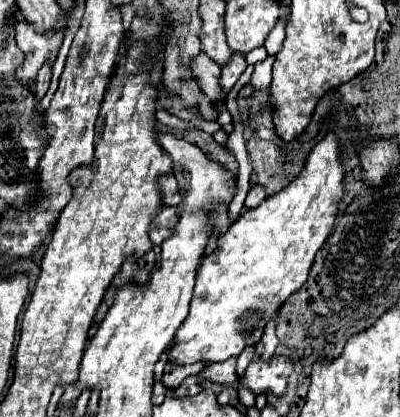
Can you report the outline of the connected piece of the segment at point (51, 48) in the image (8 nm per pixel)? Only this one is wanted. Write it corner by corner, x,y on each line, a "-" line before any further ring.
66,16
62,18
62,22
58,26
56,36
48,40
44,36
36,34
26,20
18,22
18,26
16,26
16,44
26,54
24,64
18,68
18,78
22,78
22,82
34,84
36,72
40,70
40,66
46,60
48,62
56,60
56,54
62,46
62,38
64,38
64,28
66,28

